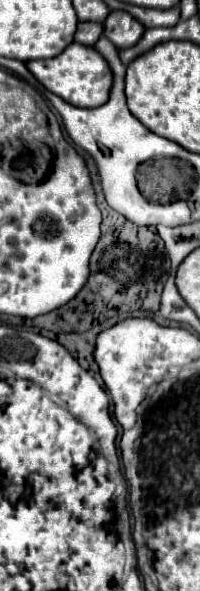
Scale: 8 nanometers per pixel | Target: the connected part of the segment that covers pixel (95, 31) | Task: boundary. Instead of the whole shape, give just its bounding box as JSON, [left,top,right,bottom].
[75,23,101,45]

